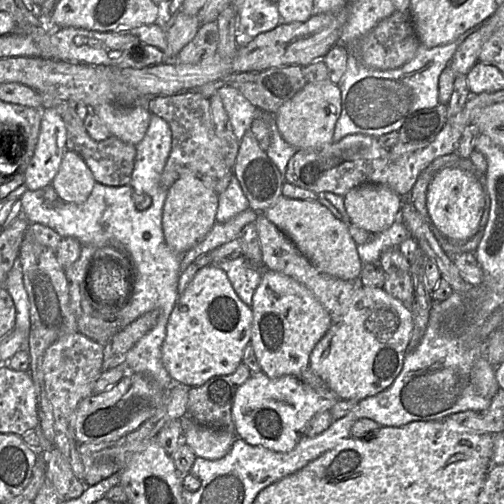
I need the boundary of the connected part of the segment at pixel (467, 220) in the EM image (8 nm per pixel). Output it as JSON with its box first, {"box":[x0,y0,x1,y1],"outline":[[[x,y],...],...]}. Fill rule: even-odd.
{"box":[426,168,485,241],"outline":[[[458,168],[442,169],[430,182],[426,199],[429,216],[444,236],[466,241],[477,233],[485,206],[484,190],[478,178]]]}

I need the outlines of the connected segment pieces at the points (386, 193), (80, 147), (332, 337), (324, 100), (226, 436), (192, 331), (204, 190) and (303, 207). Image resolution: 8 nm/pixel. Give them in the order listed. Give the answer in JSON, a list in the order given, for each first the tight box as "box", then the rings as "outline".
[{"box":[344,184,401,233],"outline":[[[362,184],[344,196],[349,222],[370,233],[388,229],[401,209],[401,196],[385,185]]]},{"box":[43,97,136,186],"outline":[[[43,97],[43,108],[47,107],[55,108],[62,116],[67,130],[67,150],[78,153],[84,159],[97,183],[108,186],[124,186],[129,183],[136,157],[135,145],[124,142],[112,135],[103,141],[93,140],[84,126],[84,120],[74,117],[70,113],[67,102],[44,100]]]},{"box":[310,285,413,401],"outline":[[[361,285],[355,291],[343,318],[332,323],[310,355],[310,368],[340,400],[362,401],[390,387],[400,374],[413,331],[410,306],[389,295],[384,288]]]},{"box":[275,79,341,150],"outline":[[[329,79],[306,84],[275,113],[283,139],[297,150],[318,149],[333,142],[335,124],[341,114],[341,91]]]},{"box":[181,419,237,460],"outline":[[[191,419],[183,428],[181,442],[187,444],[196,457],[218,460],[229,453],[237,438],[236,433],[203,426]]]},{"box":[162,264,253,387],"outline":[[[209,264],[194,275],[170,314],[166,336],[162,344],[162,362],[172,378],[172,386],[184,384],[190,387],[203,385],[215,376],[229,375],[242,363],[245,347],[250,343],[253,312],[235,292],[226,272],[217,264]]]},{"box":[162,168,219,254],"outline":[[[180,168],[178,179],[169,187],[163,207],[162,227],[167,245],[184,254],[201,242],[216,223],[219,195],[206,186],[188,168]]]},{"box":[263,195,363,280],"outline":[[[281,195],[277,202],[263,213],[290,238],[316,269],[342,280],[359,278],[363,264],[348,225],[338,220],[318,200],[291,199]]]}]

